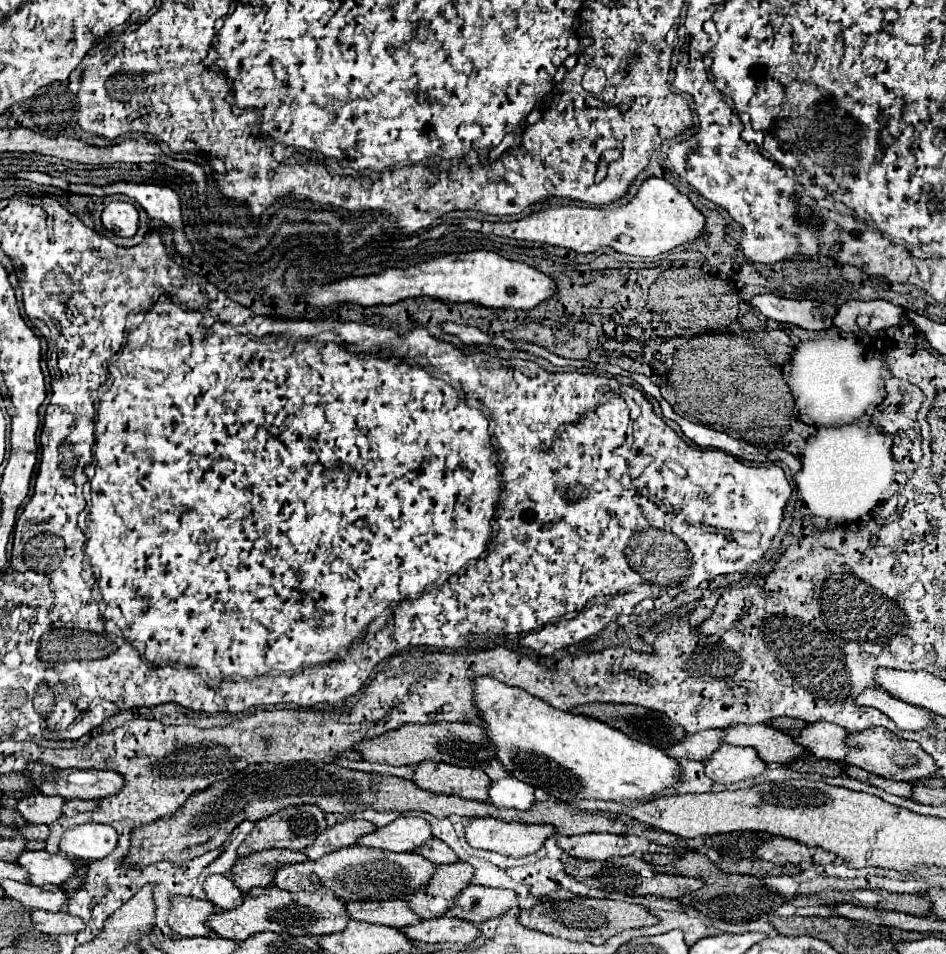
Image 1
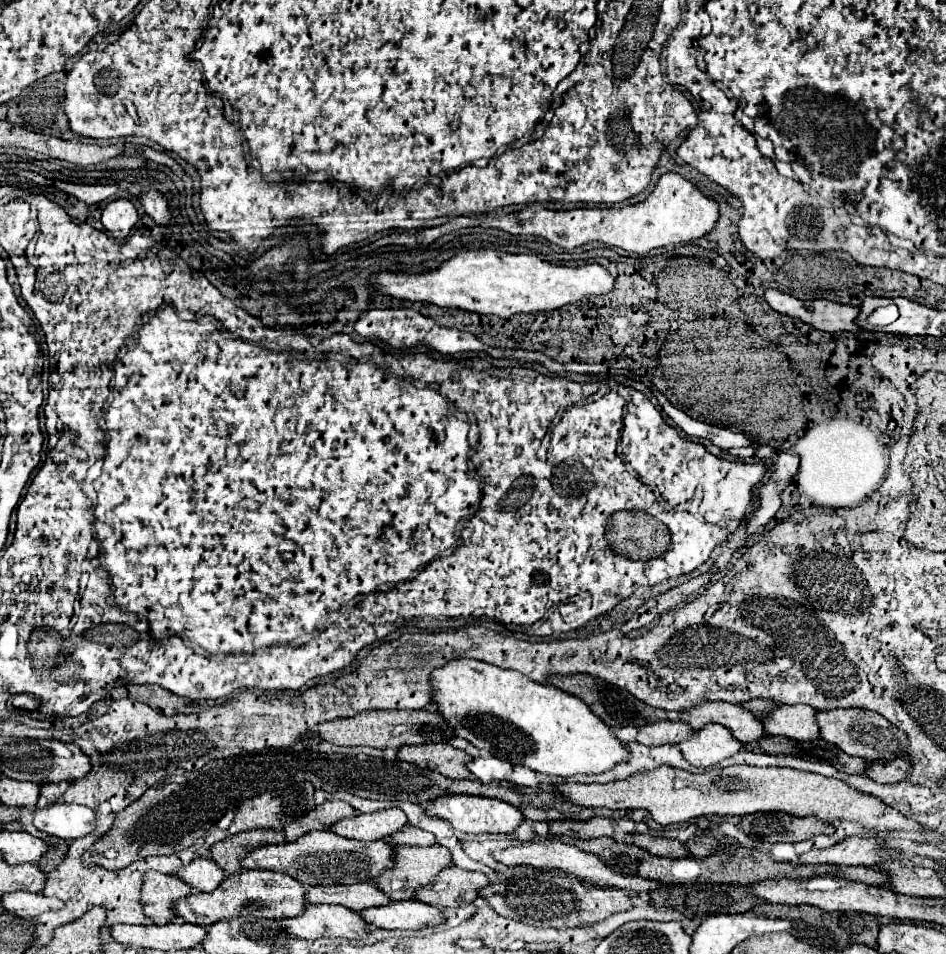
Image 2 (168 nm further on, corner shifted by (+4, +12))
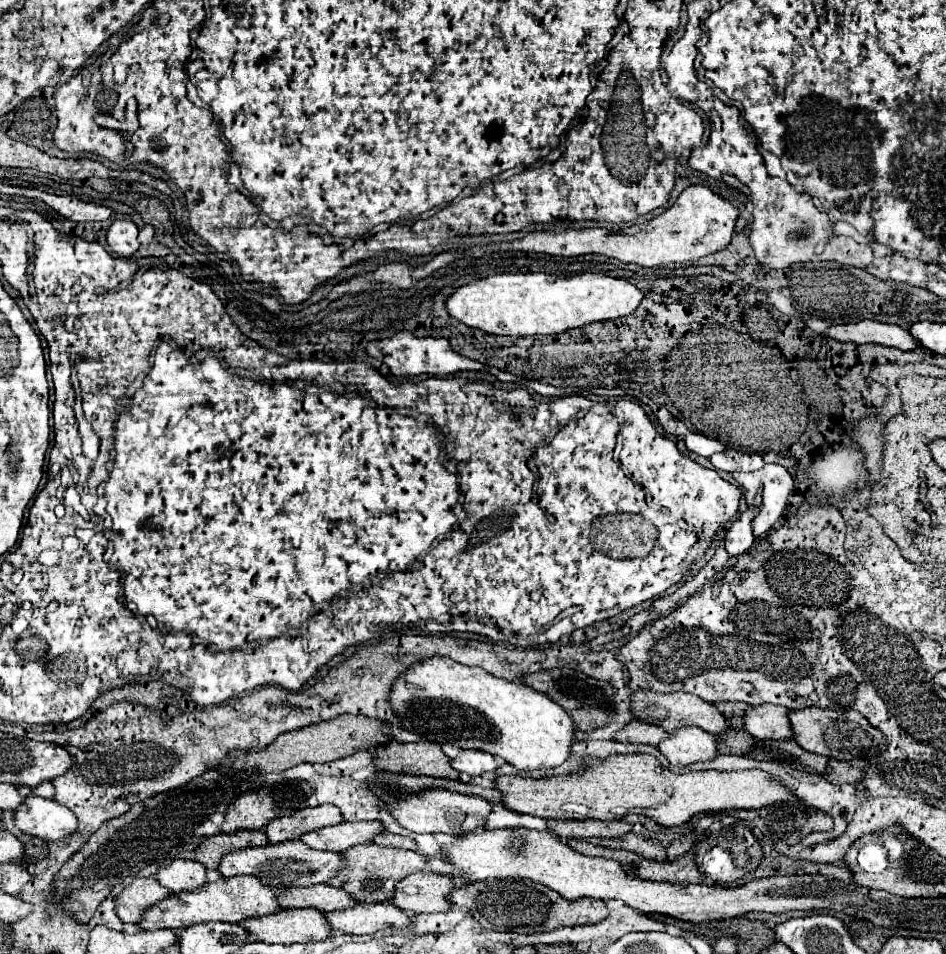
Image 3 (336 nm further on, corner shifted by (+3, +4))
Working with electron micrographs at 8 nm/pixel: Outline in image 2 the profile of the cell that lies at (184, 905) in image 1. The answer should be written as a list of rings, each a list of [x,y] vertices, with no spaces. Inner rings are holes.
[[[146,871],[142,889],[140,889],[142,913],[148,919],[152,919],[156,925],[172,923],[176,919],[172,913],[174,901],[180,897],[186,897],[190,891],[192,891],[192,887],[188,887],[174,875]]]

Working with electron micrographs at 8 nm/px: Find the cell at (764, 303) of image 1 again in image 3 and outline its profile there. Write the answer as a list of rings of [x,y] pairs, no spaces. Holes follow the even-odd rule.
[[[863,319],[857,323],[847,323],[847,325],[831,325],[825,335],[837,341],[851,341],[851,343],[877,343],[877,345],[887,345],[895,347],[901,351],[911,351],[917,349],[919,343],[909,335],[909,331],[897,327],[897,325],[887,325],[871,319]]]

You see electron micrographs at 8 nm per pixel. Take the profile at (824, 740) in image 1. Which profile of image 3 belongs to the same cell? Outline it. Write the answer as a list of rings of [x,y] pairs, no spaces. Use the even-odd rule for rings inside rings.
[[[755,705],[749,711],[745,711],[745,729],[755,739],[791,739],[791,723],[787,721],[789,711],[791,709],[783,705]]]

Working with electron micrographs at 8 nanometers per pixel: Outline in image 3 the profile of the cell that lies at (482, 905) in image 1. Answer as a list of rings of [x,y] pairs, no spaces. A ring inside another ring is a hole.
[[[419,871],[407,875],[395,887],[393,903],[409,913],[439,913],[449,911],[451,903],[447,895],[457,889],[451,875],[437,875],[431,871]]]

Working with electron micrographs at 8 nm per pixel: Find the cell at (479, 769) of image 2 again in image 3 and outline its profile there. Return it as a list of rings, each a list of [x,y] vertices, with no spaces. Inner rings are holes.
[[[459,751],[457,757],[453,757],[451,765],[459,773],[467,773],[471,777],[479,777],[483,773],[497,771],[499,767],[497,759],[485,751]]]

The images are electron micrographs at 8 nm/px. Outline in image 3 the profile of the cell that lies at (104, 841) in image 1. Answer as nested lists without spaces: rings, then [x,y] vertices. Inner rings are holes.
[[[29,795],[15,811],[15,825],[27,835],[43,841],[59,841],[75,833],[79,821],[73,811],[57,803],[55,799],[43,799]]]

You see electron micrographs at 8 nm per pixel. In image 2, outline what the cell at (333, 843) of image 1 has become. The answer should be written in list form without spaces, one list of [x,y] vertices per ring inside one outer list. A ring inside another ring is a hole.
[[[328,799],[322,805],[316,805],[312,811],[308,811],[304,817],[300,817],[294,823],[284,825],[282,833],[286,837],[286,841],[294,841],[296,837],[308,833],[308,831],[320,831],[320,829],[328,829],[332,823],[346,819],[346,817],[354,817],[358,815],[346,801],[340,799]]]

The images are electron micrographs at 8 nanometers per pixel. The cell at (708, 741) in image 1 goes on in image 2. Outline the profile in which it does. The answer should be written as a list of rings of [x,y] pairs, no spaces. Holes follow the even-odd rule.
[[[658,721],[646,727],[638,729],[636,741],[644,743],[644,745],[664,745],[664,743],[680,743],[684,739],[688,739],[694,731],[690,727],[686,727],[686,723],[682,721]]]

